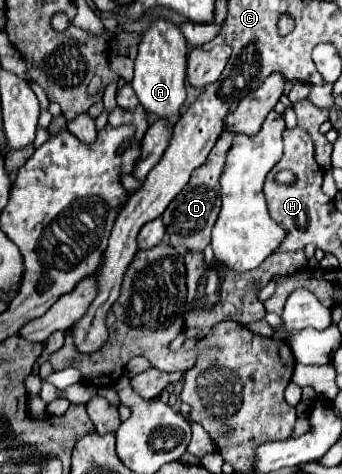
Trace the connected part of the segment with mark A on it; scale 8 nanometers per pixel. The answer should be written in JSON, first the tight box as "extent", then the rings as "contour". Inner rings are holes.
{"extent":[131,20,187,124],"contour":[[[159,20],[153,22],[147,32],[143,32],[139,54],[135,58],[135,76],[131,86],[147,114],[167,120],[169,124],[175,124],[179,120],[181,108],[185,104],[185,62],[187,42],[175,24]]]}

